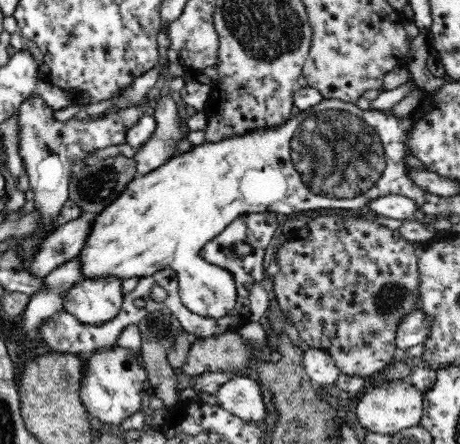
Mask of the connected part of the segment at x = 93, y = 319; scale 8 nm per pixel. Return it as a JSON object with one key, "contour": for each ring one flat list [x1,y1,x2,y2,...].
{"contour":[[116,277,82,279,66,292,64,311,84,324,104,325,120,313,124,296,121,285]]}

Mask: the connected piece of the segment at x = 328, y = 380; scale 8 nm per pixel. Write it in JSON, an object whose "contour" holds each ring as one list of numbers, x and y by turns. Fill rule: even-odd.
{"contour":[[308,349,303,354,303,367,315,386,334,385,341,378,341,371,330,353]]}

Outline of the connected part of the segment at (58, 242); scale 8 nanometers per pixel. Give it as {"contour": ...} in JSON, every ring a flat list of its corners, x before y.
{"contour":[[84,214,76,220,70,220,59,226,52,236,48,236,40,250,32,258,27,270,40,279,44,279,53,269,76,259,86,244,89,228,94,216]]}

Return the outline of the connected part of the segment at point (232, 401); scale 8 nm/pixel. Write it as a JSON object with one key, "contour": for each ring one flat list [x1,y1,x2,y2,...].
{"contour":[[236,375,217,391,220,406,238,418,260,426,266,420,265,397,252,375]]}

